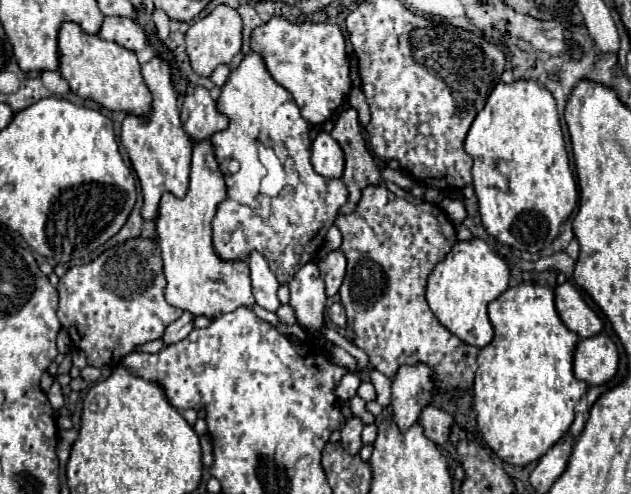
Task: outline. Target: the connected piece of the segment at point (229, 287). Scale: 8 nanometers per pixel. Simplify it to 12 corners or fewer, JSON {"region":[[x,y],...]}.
{"region":[[194,144],[184,198],[156,218],[166,300],[216,318],[252,306],[246,262],[222,262],[212,218],[226,182]]}

